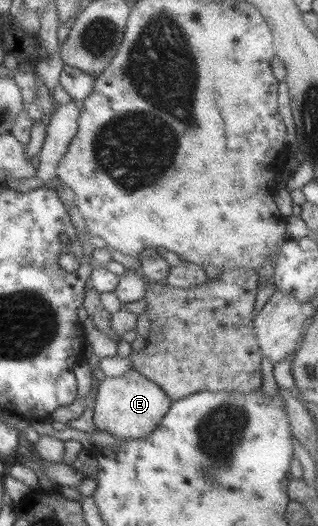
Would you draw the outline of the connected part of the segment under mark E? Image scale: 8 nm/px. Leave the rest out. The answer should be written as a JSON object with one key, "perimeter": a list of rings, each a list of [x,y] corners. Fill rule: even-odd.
{"perimeter":[[[134,370],[120,377],[107,377],[99,383],[94,399],[93,424],[97,431],[106,431],[117,440],[141,438],[159,424],[167,414],[172,401],[159,385],[154,385]]]}

